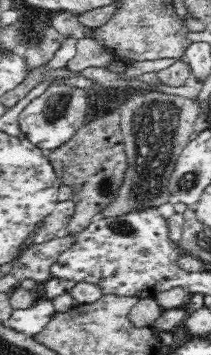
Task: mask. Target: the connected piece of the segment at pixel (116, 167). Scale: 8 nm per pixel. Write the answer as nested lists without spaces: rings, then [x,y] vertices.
[[[116,110],[98,117],[80,129],[64,144],[46,152],[58,179],[72,190],[75,213],[64,235],[76,235],[86,229],[97,218],[100,210],[115,198],[122,185],[128,167],[123,135],[120,127],[120,114]]]

